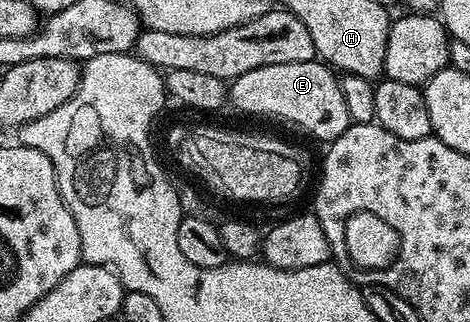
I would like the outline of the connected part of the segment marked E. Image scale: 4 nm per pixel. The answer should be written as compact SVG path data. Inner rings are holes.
M319 59L299 63L273 63L269 67L245 71L234 78L229 85L229 101L243 113L260 113L263 117L296 121L317 140L330 143L336 141L353 123L340 78L335 76L336 70Z

